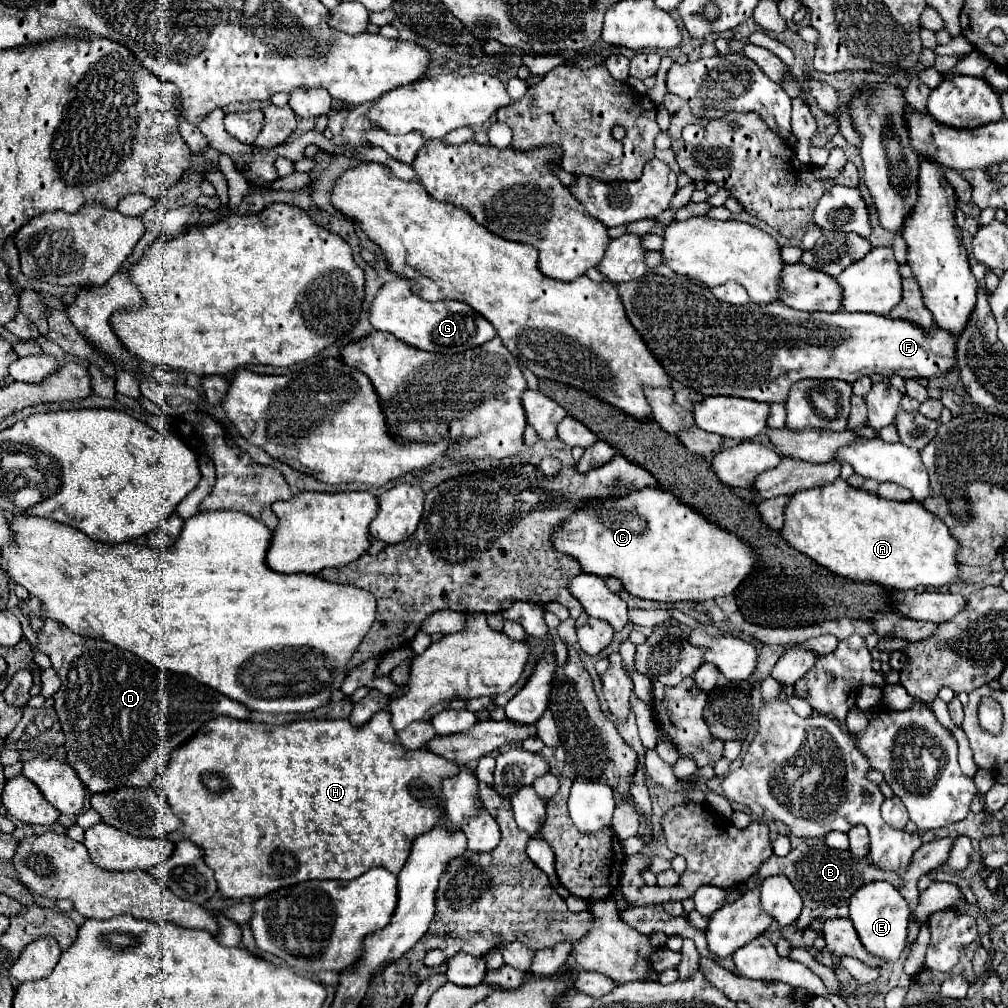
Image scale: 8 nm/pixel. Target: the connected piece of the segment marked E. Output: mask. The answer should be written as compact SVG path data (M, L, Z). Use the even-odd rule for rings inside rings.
M868 882L860 886L850 898L850 920L858 932L858 938L862 940L864 948L870 954L882 958L886 964L896 962L904 950L908 918L910 918L908 902L890 882Z

